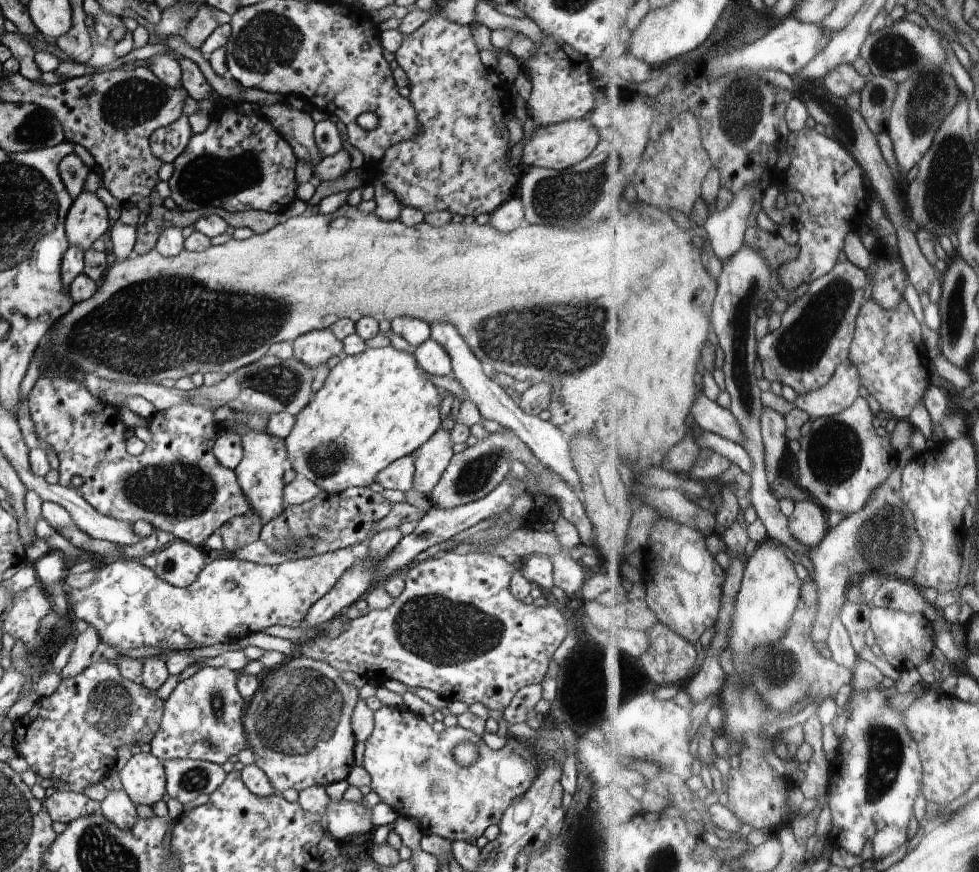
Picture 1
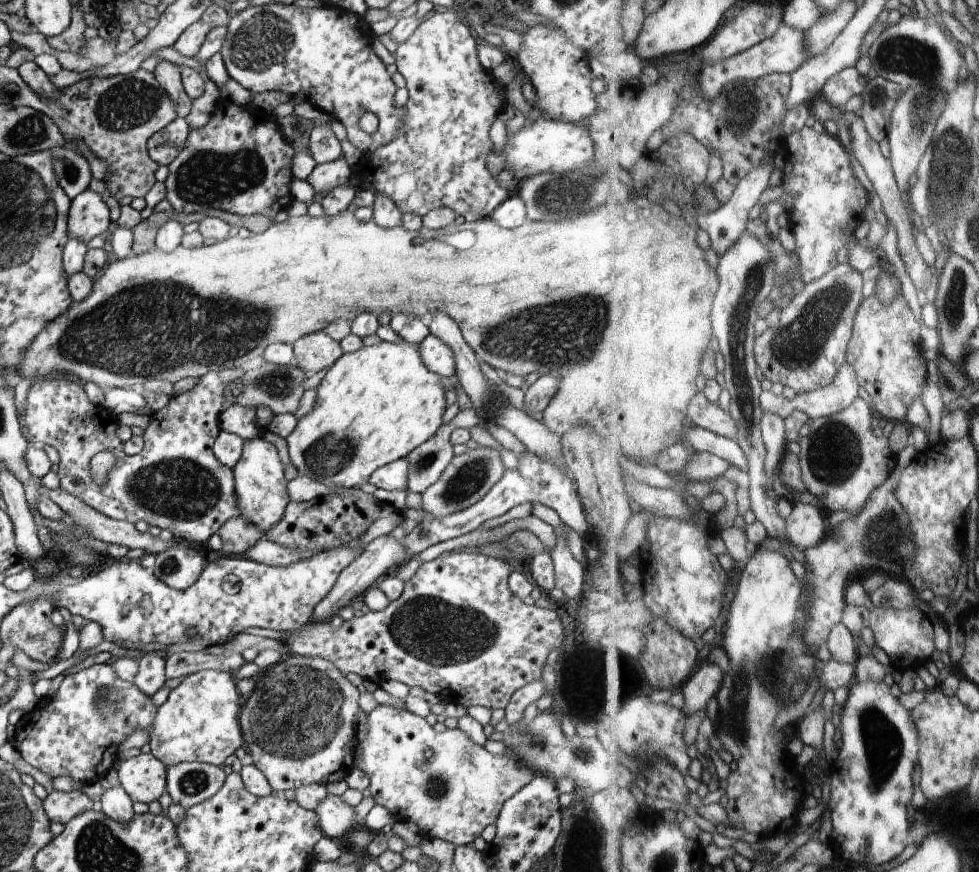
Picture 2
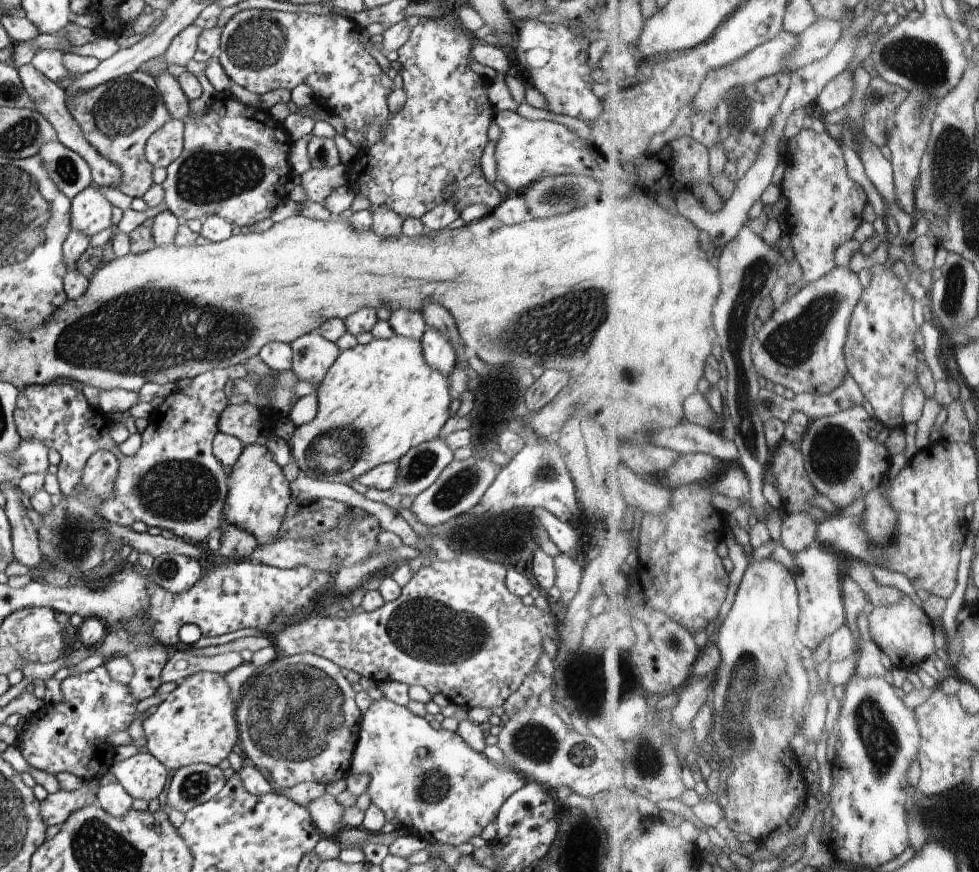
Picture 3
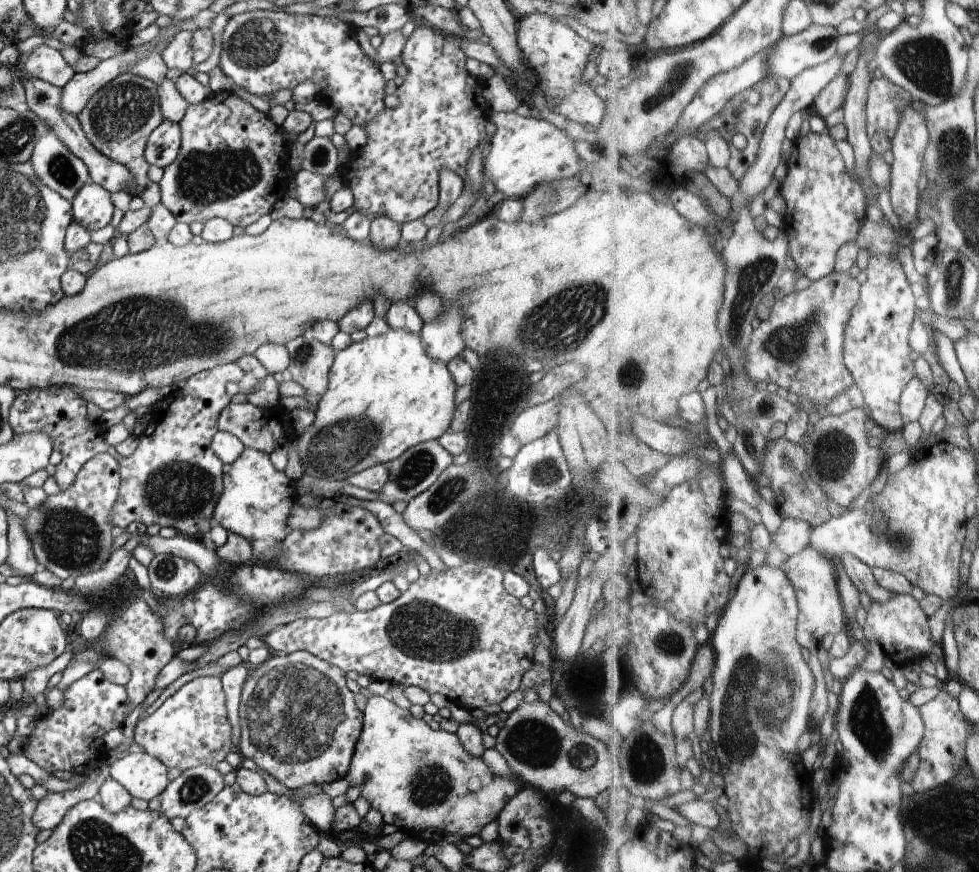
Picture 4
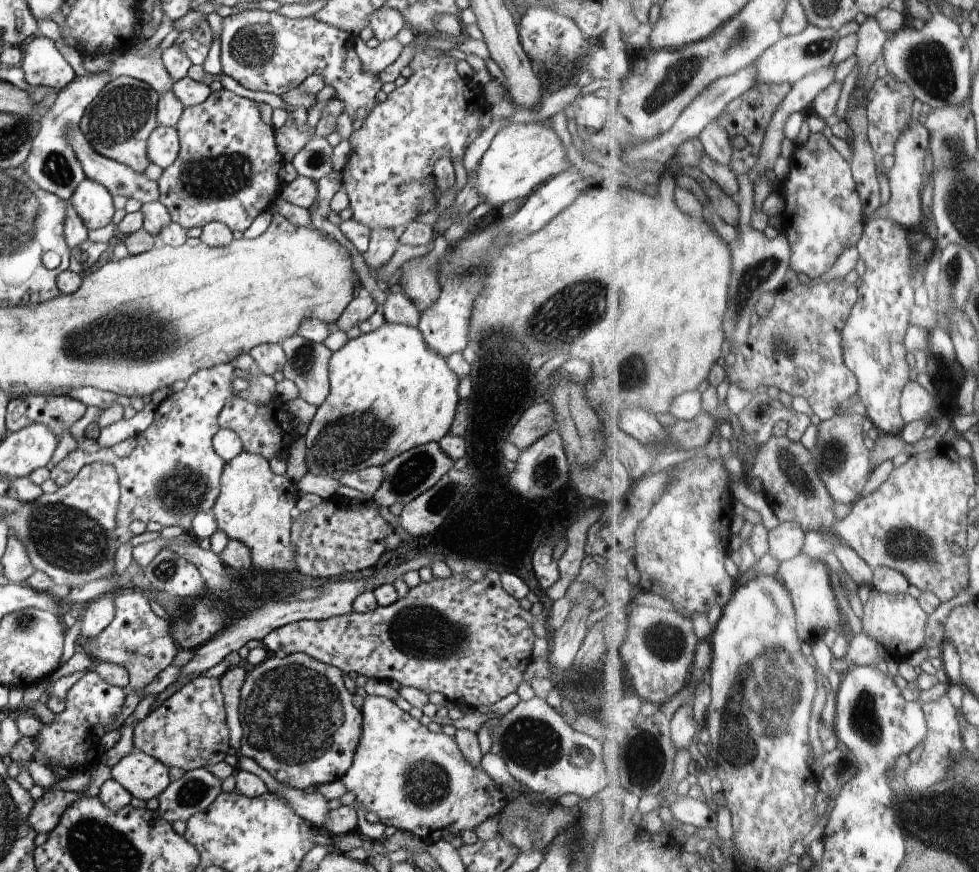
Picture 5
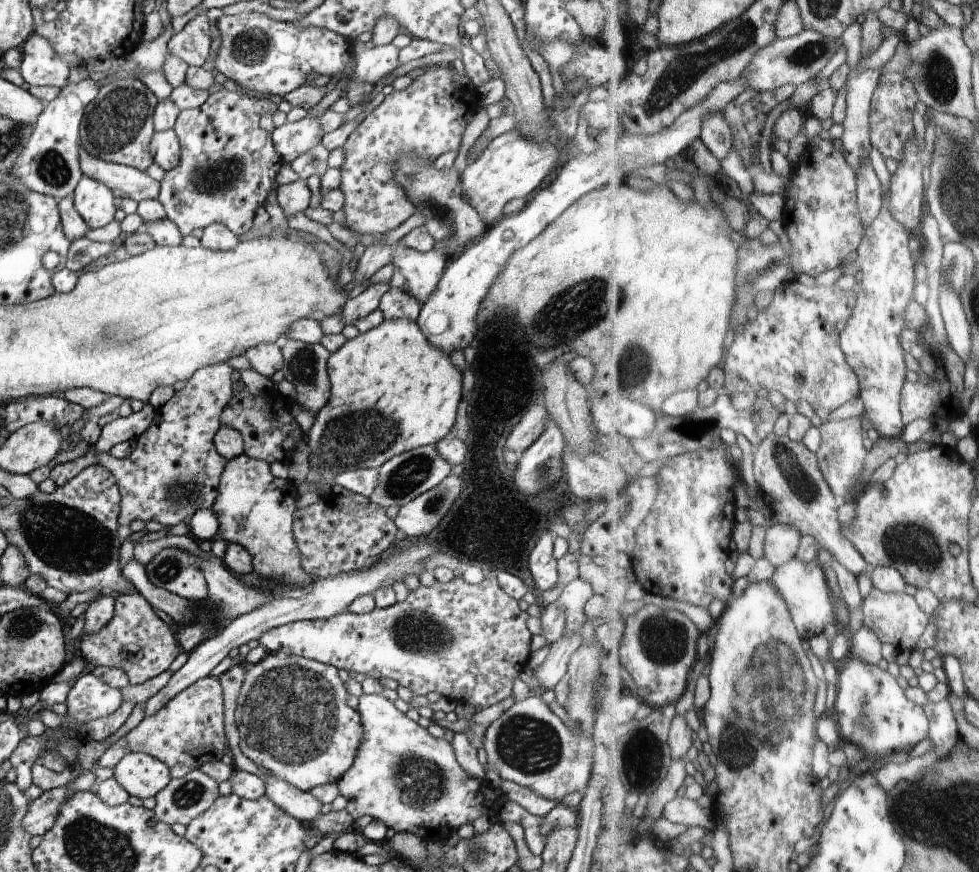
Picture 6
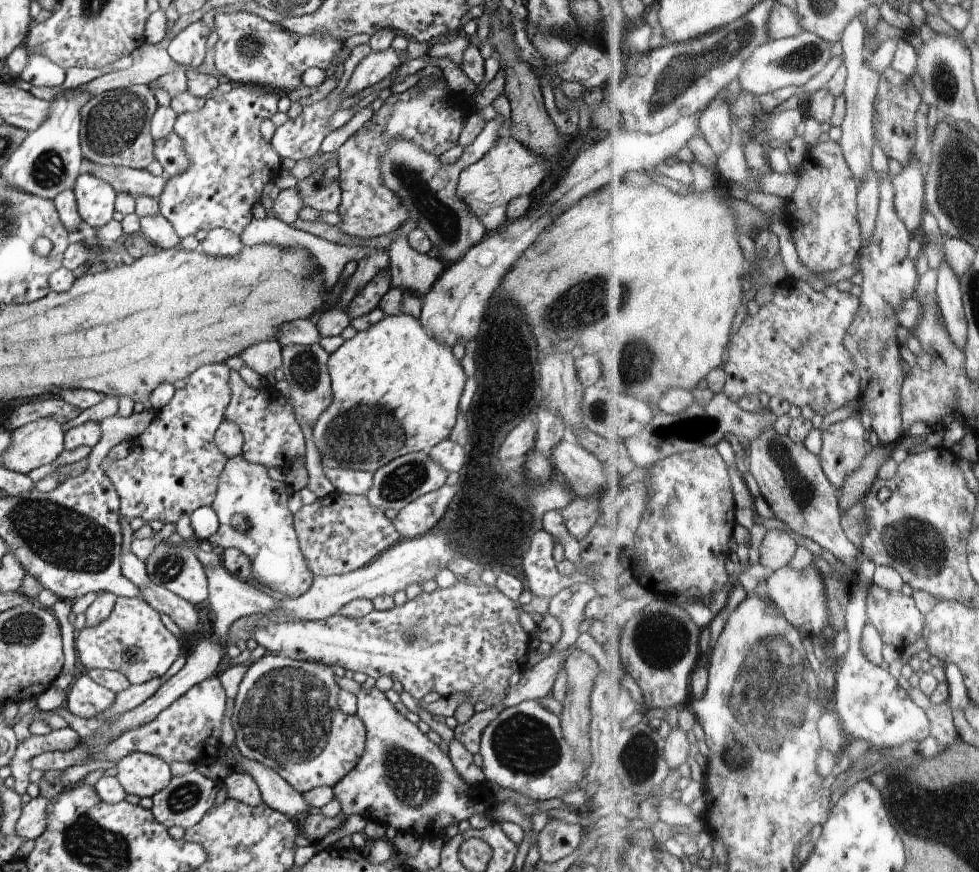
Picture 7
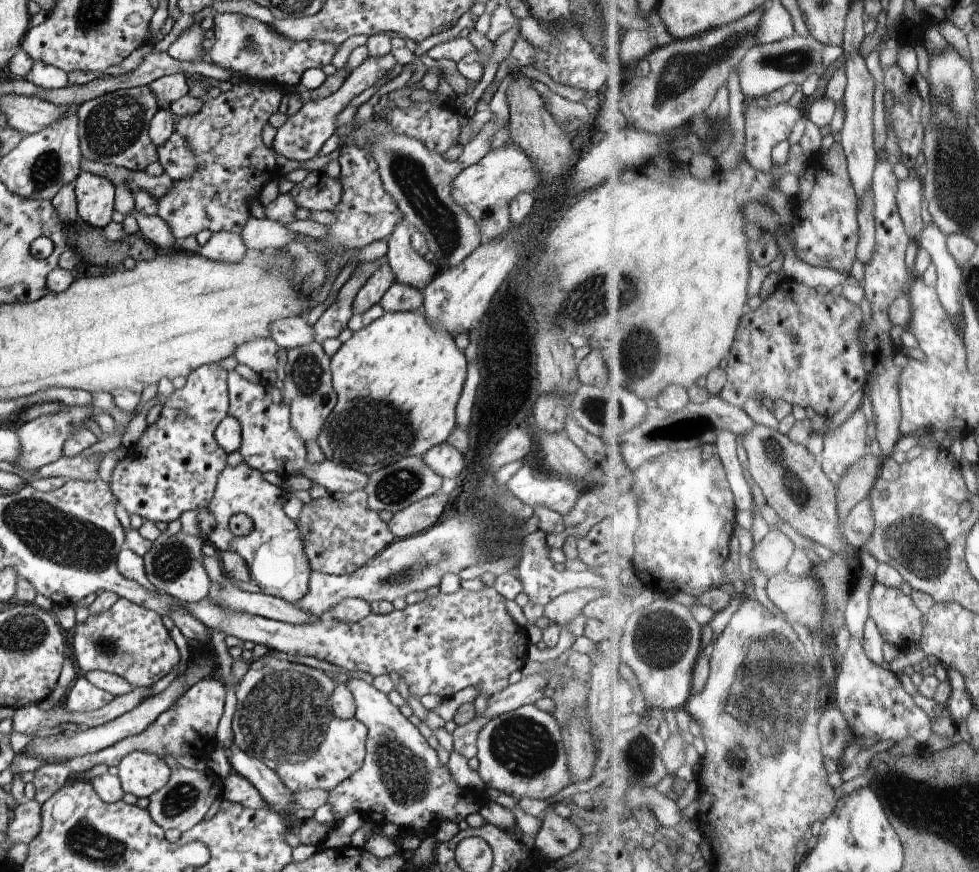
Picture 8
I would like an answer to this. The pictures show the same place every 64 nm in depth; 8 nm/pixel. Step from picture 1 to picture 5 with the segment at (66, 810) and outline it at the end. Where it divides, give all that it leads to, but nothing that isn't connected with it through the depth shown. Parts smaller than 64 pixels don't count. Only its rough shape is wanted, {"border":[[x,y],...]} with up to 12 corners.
{"border":[[102,761],[92,767],[82,792],[46,790],[35,802],[28,826],[50,833],[64,810],[80,796],[99,797],[111,768]]}

